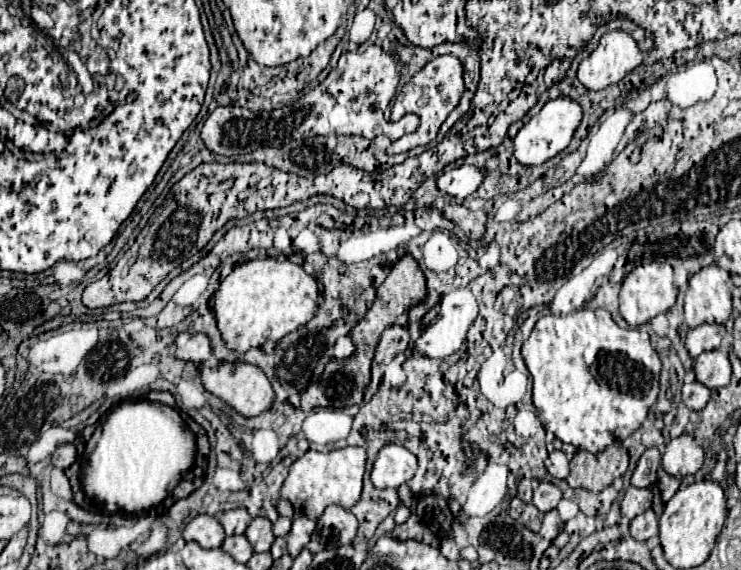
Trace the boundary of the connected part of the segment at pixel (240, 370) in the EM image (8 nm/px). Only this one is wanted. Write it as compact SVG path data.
M220 362L214 368L204 368L200 372L200 376L202 376L202 386L208 392L212 392L214 396L218 396L220 400L224 400L228 406L232 406L240 416L246 416L246 418L258 416L258 414L266 412L274 402L274 390L272 390L270 380L266 378L266 374L260 368L256 368L252 364Z

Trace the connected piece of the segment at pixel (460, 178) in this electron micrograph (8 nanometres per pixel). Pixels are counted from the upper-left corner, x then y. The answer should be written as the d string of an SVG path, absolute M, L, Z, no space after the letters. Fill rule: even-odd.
M460 166L460 168L444 172L440 176L438 178L438 188L442 192L448 192L448 194L464 200L466 196L470 196L478 190L482 180L484 180L482 170L476 170L474 166Z

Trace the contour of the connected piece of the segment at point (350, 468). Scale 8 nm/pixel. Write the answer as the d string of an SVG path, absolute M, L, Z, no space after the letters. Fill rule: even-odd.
M346 446L342 450L332 452L316 452L308 450L300 458L296 458L290 466L290 474L282 484L280 496L290 500L296 514L306 514L308 518L318 520L326 506L338 504L346 510L358 502L362 492L362 476L366 464L366 450L362 446Z

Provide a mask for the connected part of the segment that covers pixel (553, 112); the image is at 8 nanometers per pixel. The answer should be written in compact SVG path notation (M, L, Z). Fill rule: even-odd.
M564 96L546 102L544 108L536 116L532 116L530 122L524 124L518 136L514 138L514 156L524 166L544 164L546 160L554 158L558 152L562 152L570 144L580 120L582 120L582 108L578 106L578 102L564 98Z

